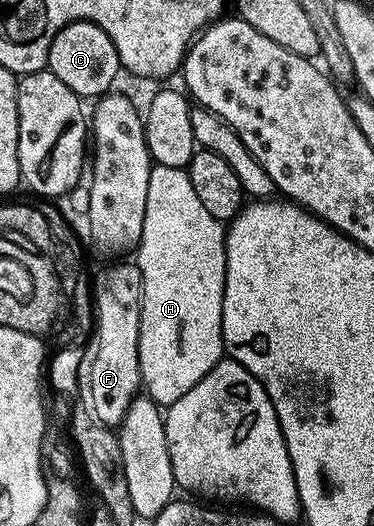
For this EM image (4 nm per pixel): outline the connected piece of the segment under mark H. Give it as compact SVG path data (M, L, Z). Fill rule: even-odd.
M153 165L150 184L146 188L146 212L138 247L138 265L142 272L144 291L140 301L138 332L138 364L140 381L147 397L167 408L182 400L206 372L214 369L225 357L222 336L222 296L226 284L225 223L218 221L198 200L187 169Z

